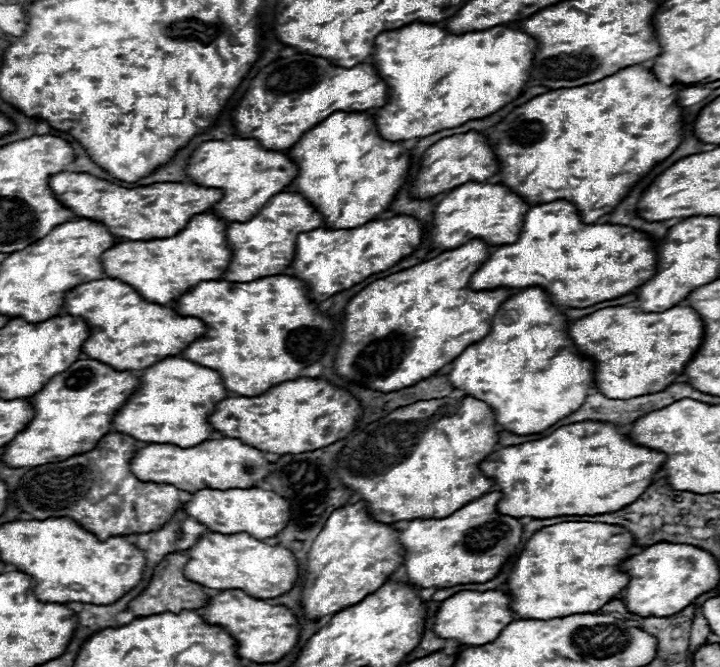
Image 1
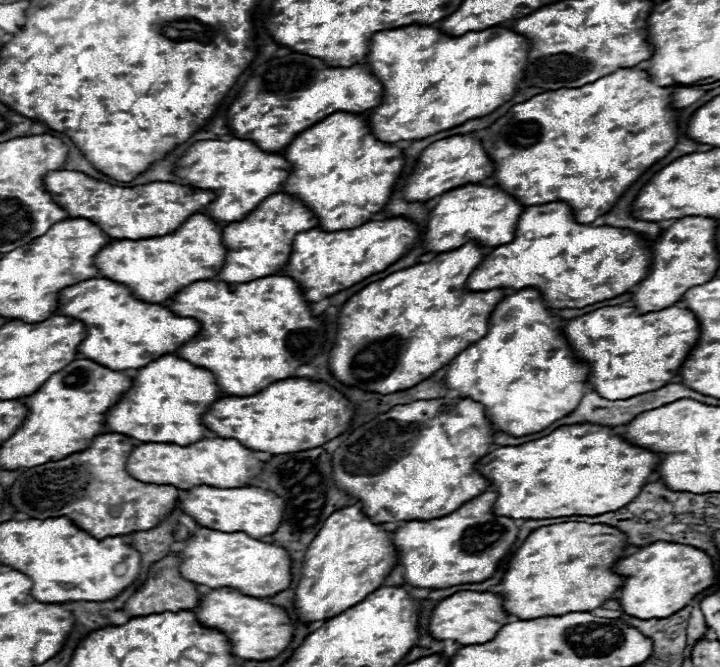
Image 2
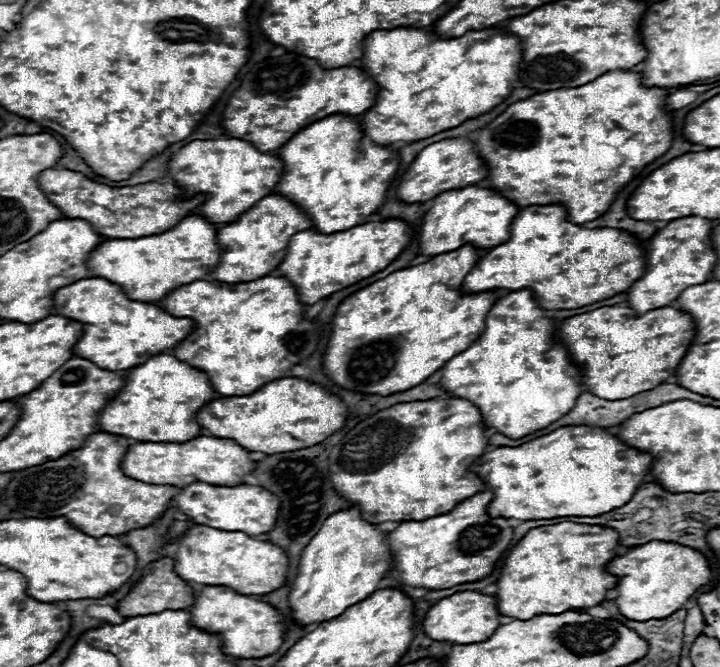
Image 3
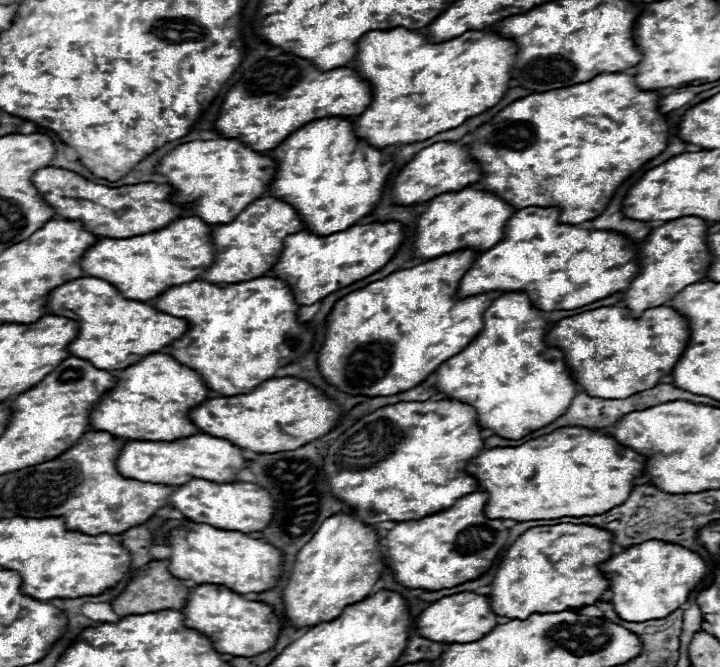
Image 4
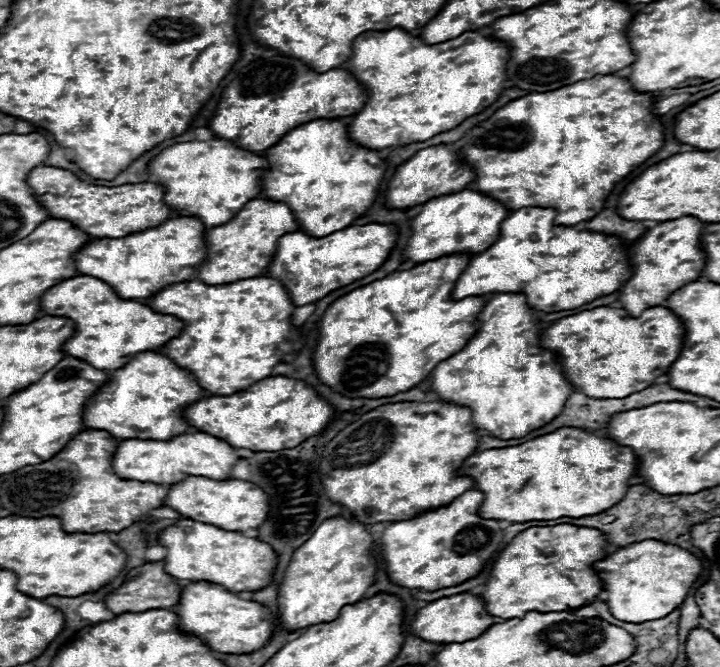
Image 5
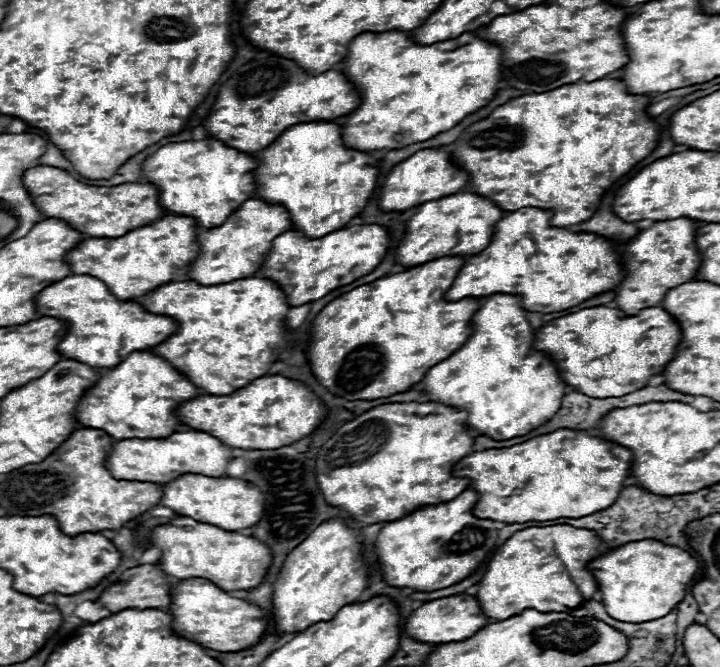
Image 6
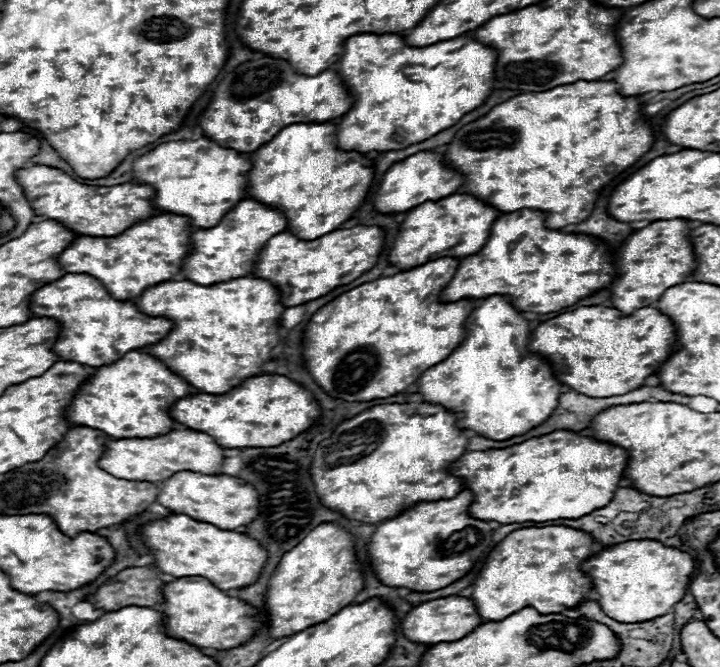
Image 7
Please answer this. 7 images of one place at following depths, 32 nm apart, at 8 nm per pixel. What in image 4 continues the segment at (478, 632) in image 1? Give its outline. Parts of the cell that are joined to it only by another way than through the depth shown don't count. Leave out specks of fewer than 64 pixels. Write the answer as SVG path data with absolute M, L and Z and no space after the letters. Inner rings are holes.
M460 592L446 598L440 598L438 602L430 604L418 618L416 630L434 642L476 642L478 638L484 638L498 626L500 618L490 608L490 598L480 596L474 592Z

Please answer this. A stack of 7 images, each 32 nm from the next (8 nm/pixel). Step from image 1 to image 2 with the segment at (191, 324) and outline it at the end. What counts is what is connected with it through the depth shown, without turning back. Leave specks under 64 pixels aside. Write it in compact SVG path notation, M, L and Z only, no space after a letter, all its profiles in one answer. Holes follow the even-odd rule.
M94 278L86 282L78 282L60 294L60 310L62 316L86 318L88 336L78 346L82 358L90 358L110 370L140 370L160 356L178 352L182 342L190 342L198 330L198 320L182 318L170 312L160 304L150 304L136 298L124 284Z

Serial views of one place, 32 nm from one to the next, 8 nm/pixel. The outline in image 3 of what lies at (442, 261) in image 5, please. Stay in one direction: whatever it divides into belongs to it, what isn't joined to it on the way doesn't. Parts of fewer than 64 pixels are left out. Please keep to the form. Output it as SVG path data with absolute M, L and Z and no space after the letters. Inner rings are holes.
M466 244L426 264L392 272L348 296L334 316L334 332L324 354L326 374L346 390L388 396L414 388L440 370L446 358L466 350L486 330L486 314L502 296L500 290L462 294L462 278L478 258L480 250Z

